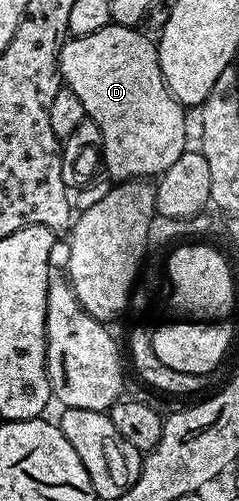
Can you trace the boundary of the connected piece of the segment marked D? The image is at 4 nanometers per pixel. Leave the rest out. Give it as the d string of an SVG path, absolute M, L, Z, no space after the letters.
M109 25L98 29L98 33L69 38L60 48L60 77L63 86L74 91L85 106L87 118L102 129L104 142L103 166L113 175L113 180L151 180L158 177L189 146L188 123L184 120L185 108L168 92L160 68L160 53L155 42L143 35L143 30L134 27Z

